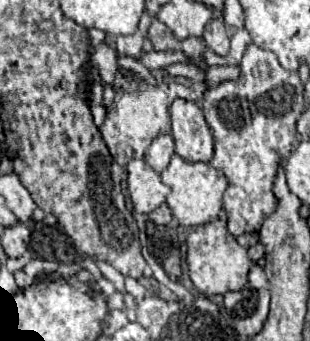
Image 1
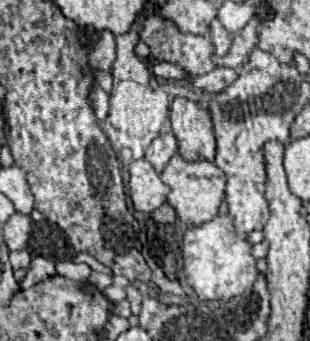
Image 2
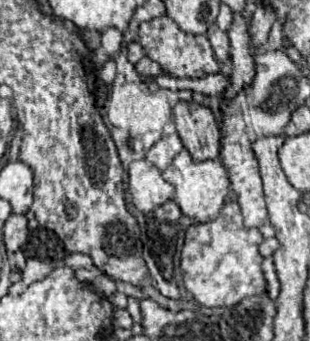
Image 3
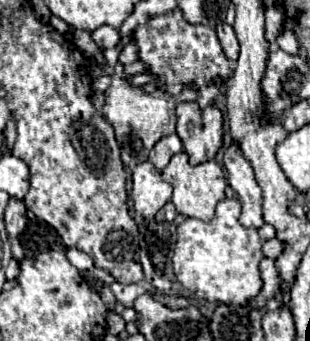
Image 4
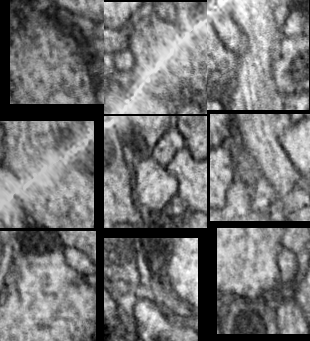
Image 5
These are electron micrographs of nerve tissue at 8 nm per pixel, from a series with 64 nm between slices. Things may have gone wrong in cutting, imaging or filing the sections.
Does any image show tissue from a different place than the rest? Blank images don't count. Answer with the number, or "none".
none

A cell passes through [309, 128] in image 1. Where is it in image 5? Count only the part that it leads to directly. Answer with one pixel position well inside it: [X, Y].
[296, 105]

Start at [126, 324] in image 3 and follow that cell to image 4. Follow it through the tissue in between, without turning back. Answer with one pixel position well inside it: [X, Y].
[115, 324]

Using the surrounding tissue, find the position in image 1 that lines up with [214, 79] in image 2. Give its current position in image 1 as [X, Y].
[214, 79]

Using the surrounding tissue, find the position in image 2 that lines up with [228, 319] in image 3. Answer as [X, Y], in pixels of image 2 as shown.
[226, 316]

